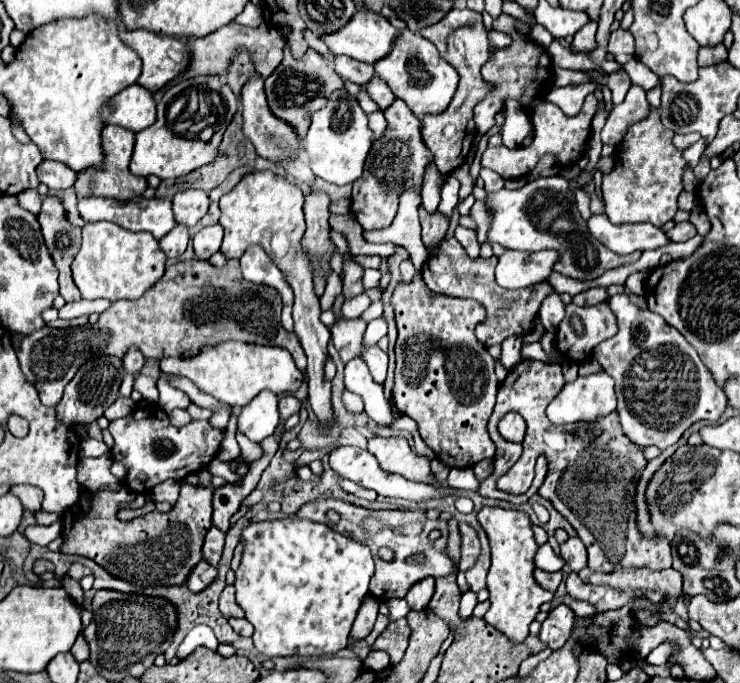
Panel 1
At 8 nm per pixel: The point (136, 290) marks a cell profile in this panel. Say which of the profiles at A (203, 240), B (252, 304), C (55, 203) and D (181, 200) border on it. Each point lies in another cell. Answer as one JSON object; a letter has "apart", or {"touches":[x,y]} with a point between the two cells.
{"A":"apart","B":{"touches":[144,293]},"C":{"touches":[71,266]},"D":"apart"}

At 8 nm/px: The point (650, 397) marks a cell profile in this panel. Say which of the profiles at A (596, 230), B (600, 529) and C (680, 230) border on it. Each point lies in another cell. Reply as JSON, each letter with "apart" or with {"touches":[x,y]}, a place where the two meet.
{"A":"apart","B":{"touches":[624,433]},"C":"apart"}

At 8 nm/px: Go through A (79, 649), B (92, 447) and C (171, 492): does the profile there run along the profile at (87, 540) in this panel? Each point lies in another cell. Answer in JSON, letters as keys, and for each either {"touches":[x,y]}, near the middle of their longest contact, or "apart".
{"A":"apart","B":"apart","C":{"touches":[178,494]}}

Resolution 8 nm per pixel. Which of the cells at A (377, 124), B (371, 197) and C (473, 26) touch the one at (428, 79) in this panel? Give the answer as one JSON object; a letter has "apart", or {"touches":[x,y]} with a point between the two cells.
{"A":"apart","B":{"touches":[408,107]},"C":{"touches":[450,64]}}

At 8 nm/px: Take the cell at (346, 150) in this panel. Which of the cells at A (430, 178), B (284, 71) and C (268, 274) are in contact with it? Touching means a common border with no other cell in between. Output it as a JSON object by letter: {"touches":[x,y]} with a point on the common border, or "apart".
{"A":"apart","B":{"touches":[320,107]},"C":"apart"}

